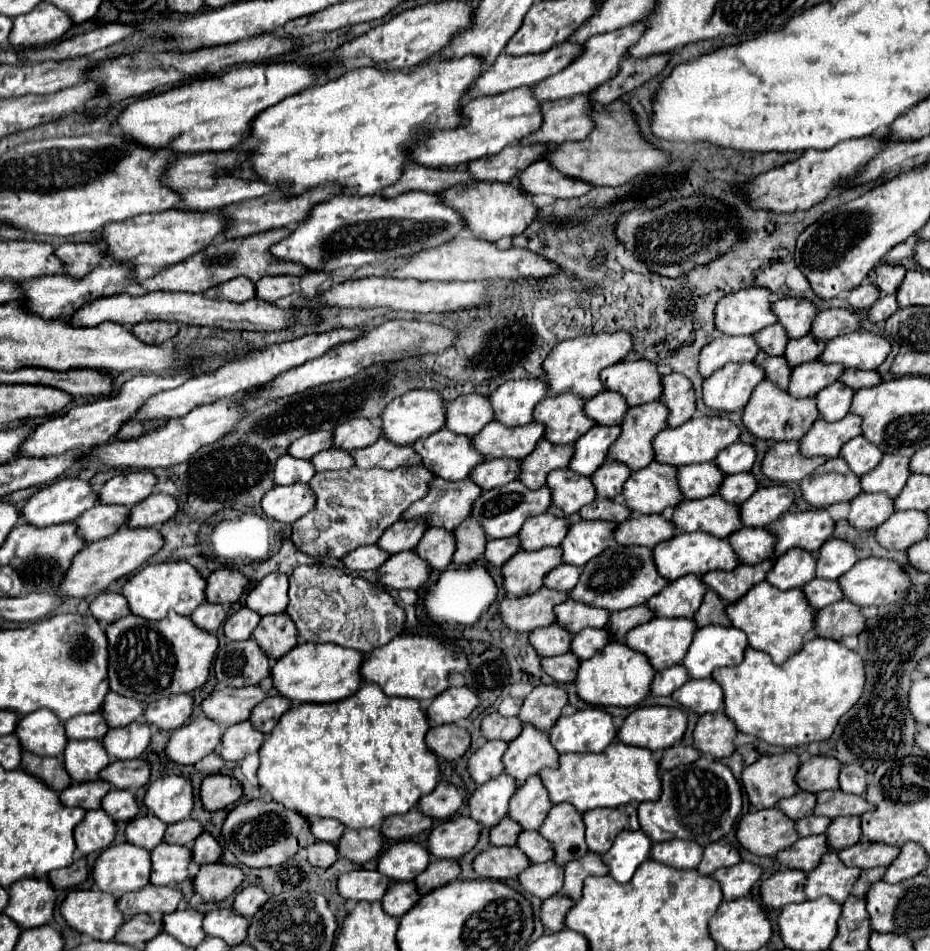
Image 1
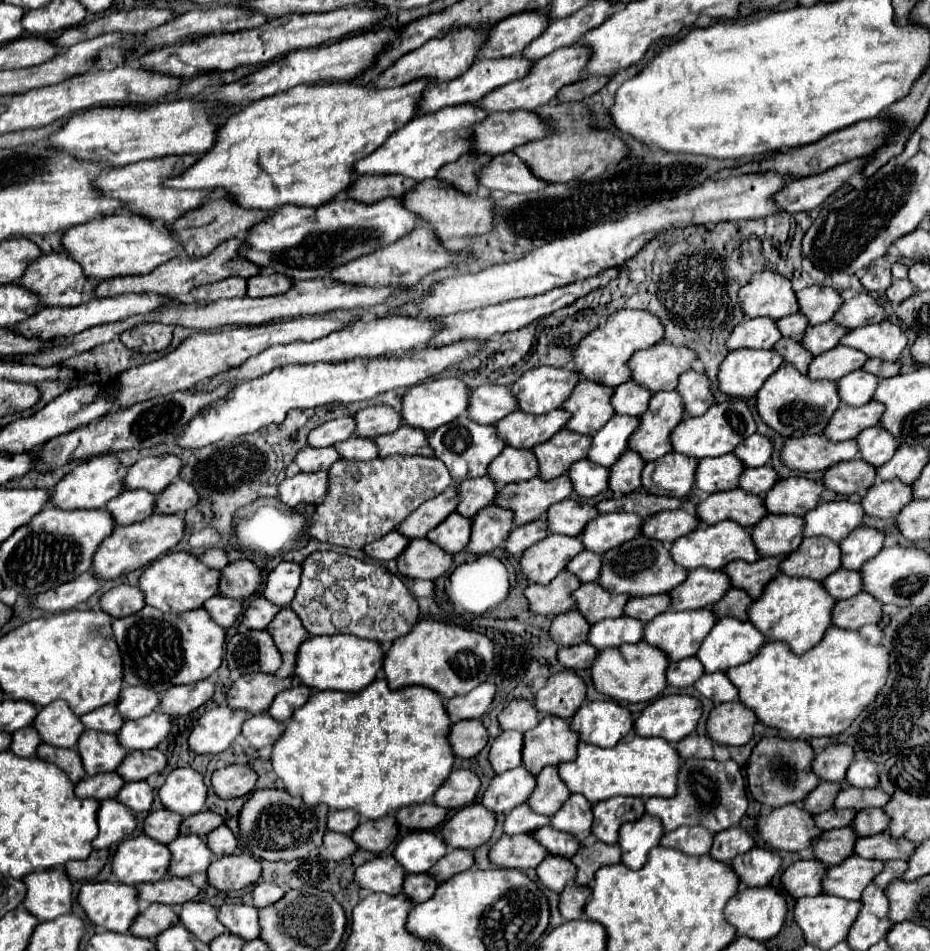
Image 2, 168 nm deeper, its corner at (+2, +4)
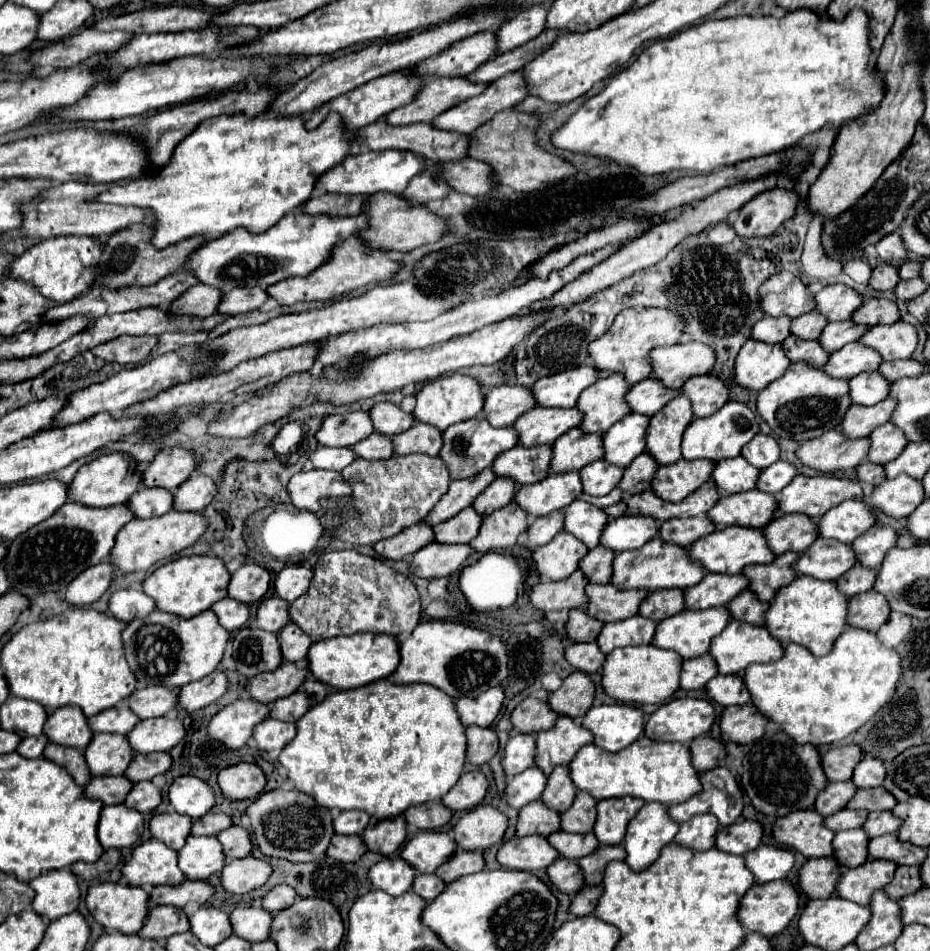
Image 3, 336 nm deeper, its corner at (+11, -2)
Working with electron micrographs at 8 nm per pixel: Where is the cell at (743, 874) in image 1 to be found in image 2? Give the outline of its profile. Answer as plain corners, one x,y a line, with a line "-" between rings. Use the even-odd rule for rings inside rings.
751,848
747,854
731,860
731,866
739,876
741,884
745,884
747,888
755,888
767,886
771,882
771,878
779,872
781,858
771,850

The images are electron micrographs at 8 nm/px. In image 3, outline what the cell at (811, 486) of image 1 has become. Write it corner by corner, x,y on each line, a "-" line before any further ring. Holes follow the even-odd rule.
862,462
858,468
858,480
864,482
864,484
870,484
870,486
878,486
886,480
886,472
884,472
884,466
880,464
874,464
874,462

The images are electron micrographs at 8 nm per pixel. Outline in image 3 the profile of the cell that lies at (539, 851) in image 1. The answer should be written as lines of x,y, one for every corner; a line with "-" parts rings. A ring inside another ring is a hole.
554,832
548,836
550,844
570,860
582,858
586,854
592,854
598,848
598,840
594,840
594,834
570,834
570,832

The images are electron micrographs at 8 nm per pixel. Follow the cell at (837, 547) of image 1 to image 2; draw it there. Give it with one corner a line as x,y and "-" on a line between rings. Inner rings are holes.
855,528
847,538
839,542
841,548
841,568
859,570
865,560
875,556
883,548
883,532
875,528

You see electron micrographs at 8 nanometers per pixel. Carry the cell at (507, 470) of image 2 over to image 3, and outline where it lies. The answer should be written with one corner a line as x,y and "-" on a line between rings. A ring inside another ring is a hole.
518,444
502,452
494,460
494,472
496,476
514,478
518,486
536,484
550,474
550,462
552,462
552,446
544,444
544,446
526,448

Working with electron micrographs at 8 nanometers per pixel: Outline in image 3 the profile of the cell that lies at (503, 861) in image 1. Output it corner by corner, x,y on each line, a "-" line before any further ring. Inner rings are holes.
544,836
512,838
498,852
498,862
504,868
528,872
548,868
556,858
560,858
558,850
554,850

